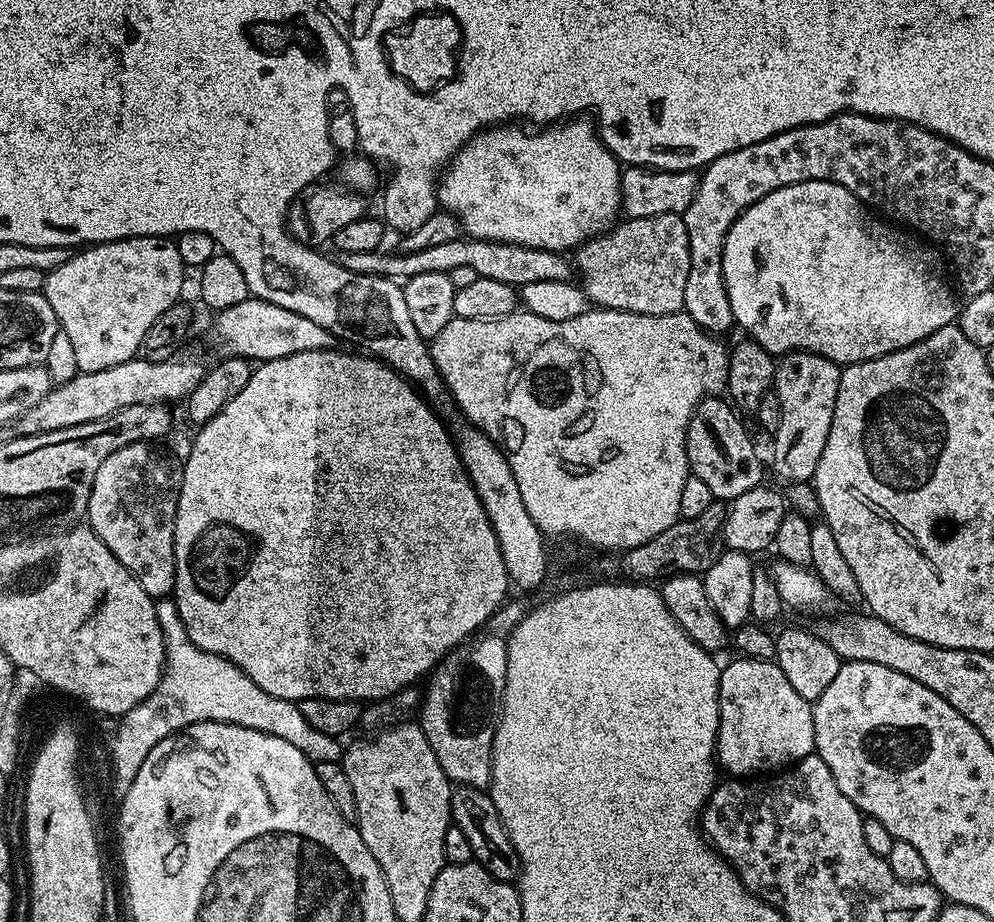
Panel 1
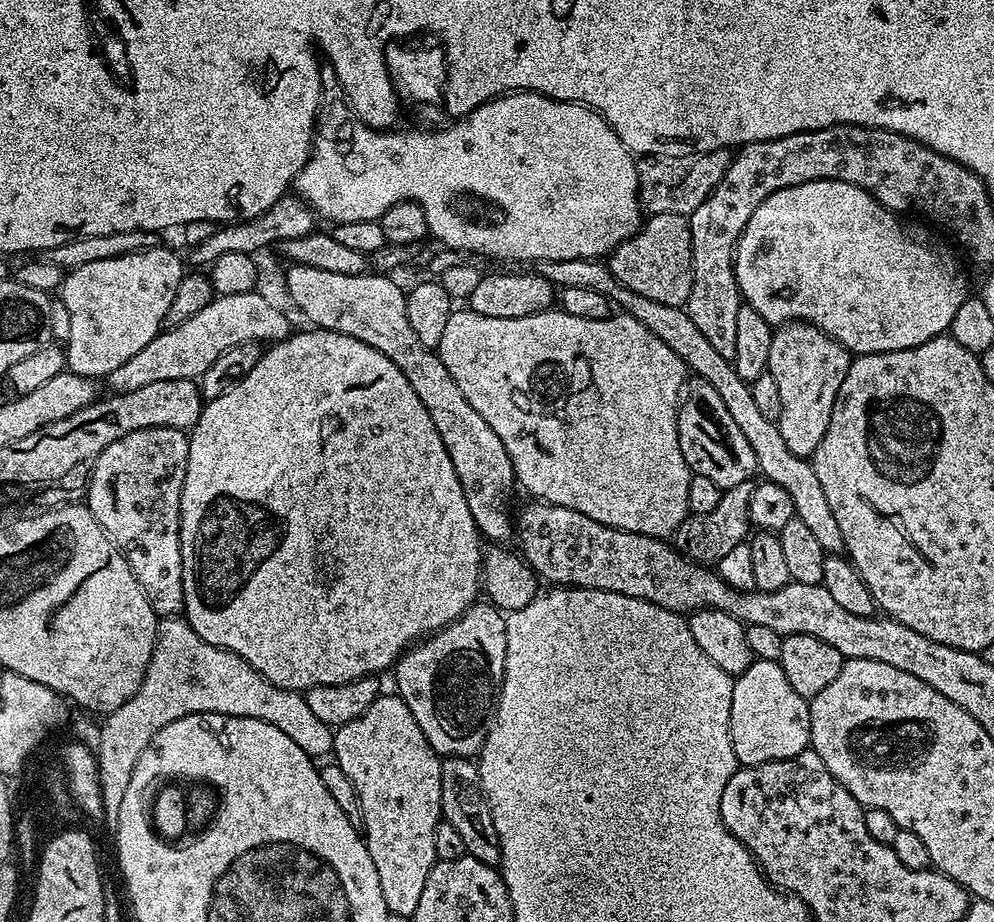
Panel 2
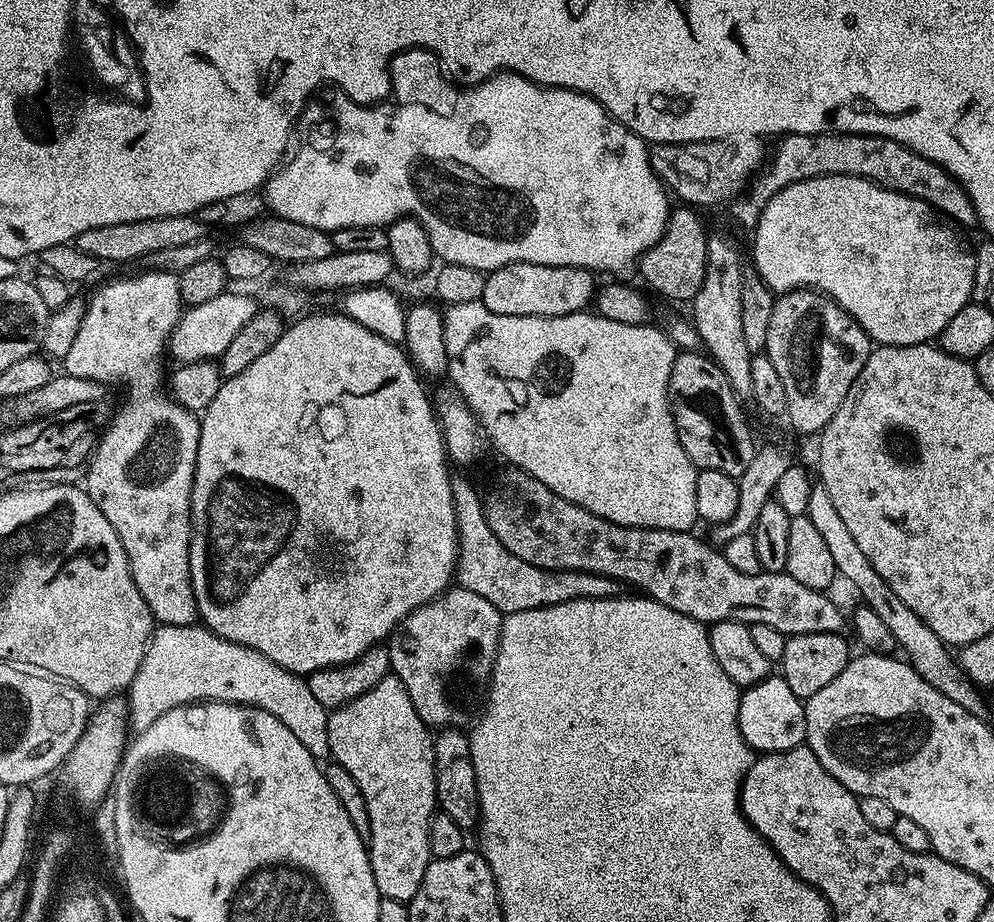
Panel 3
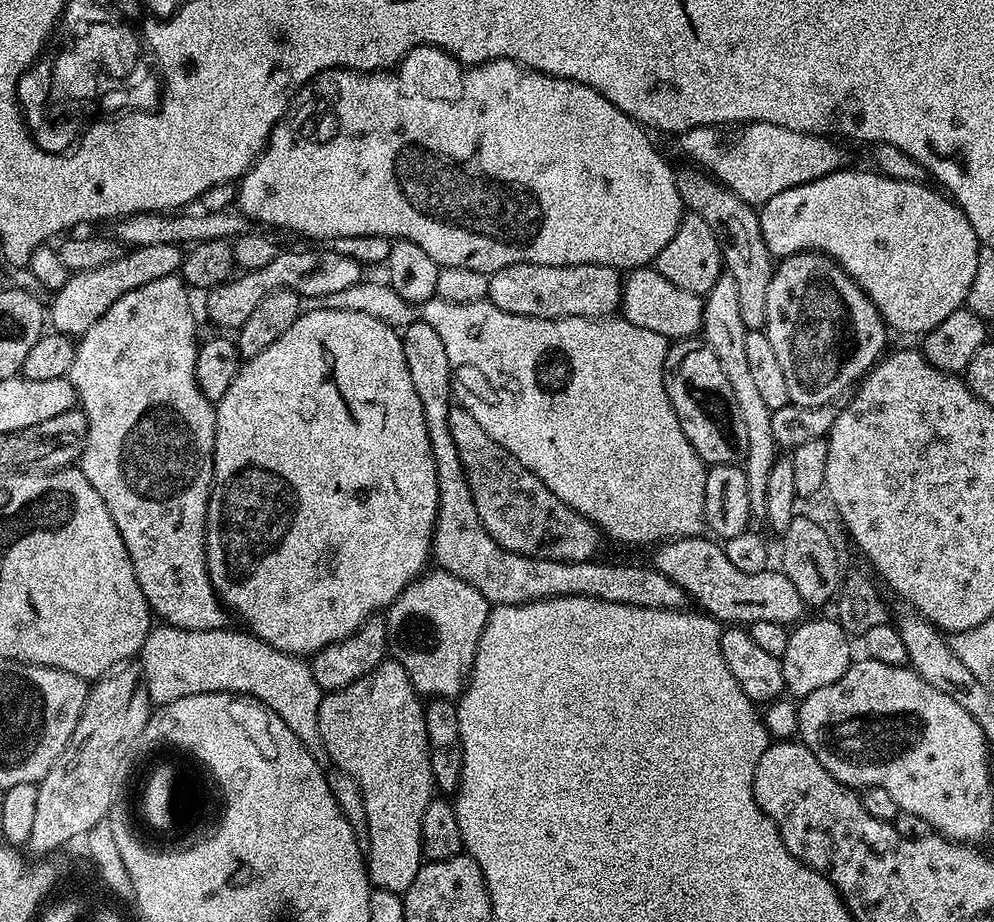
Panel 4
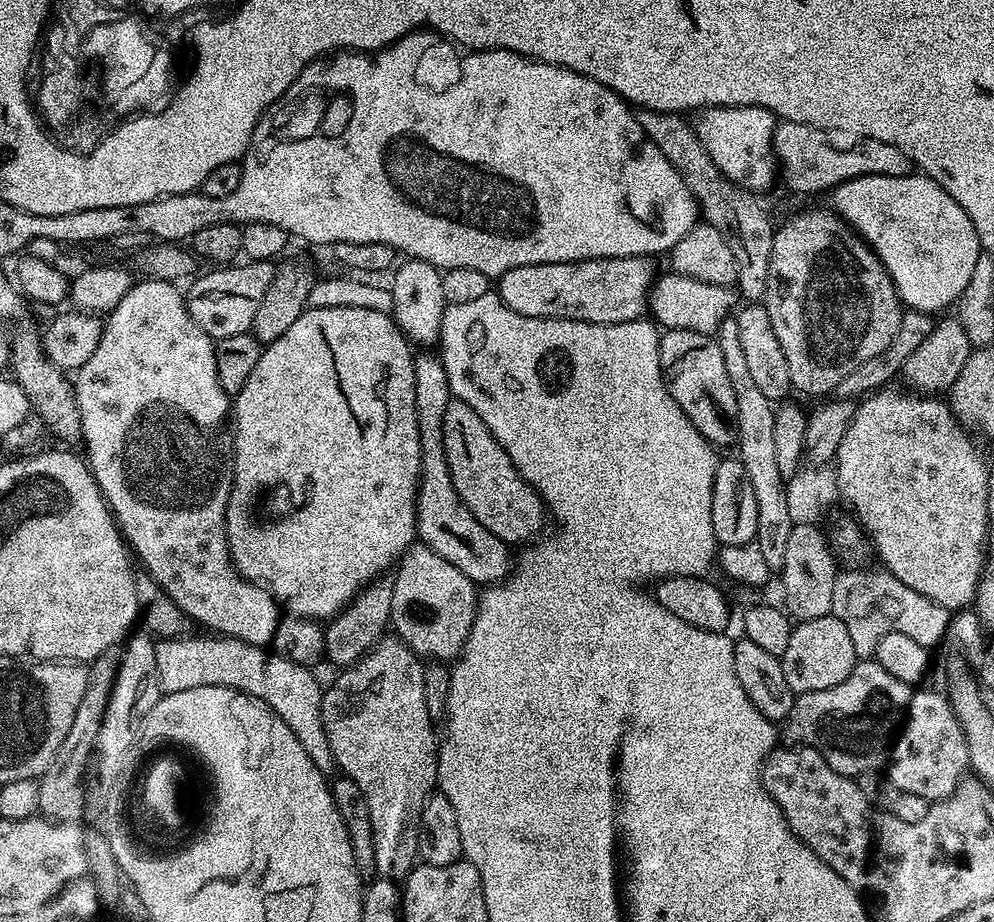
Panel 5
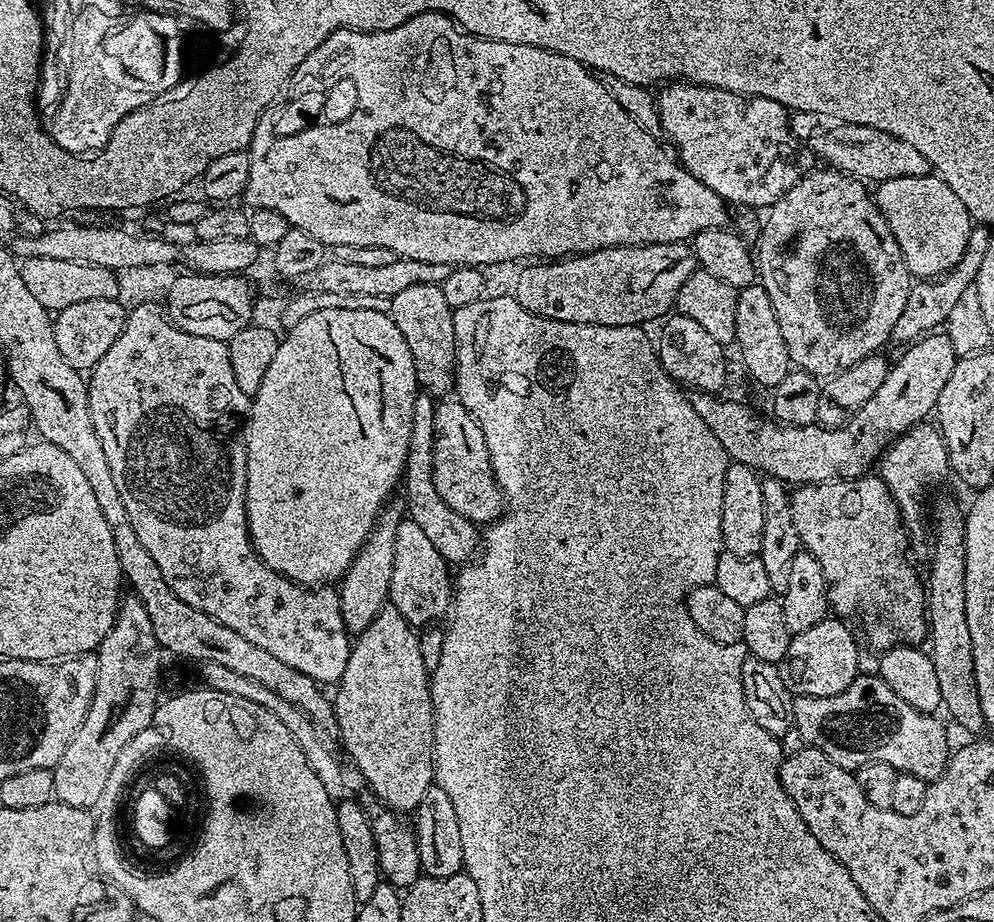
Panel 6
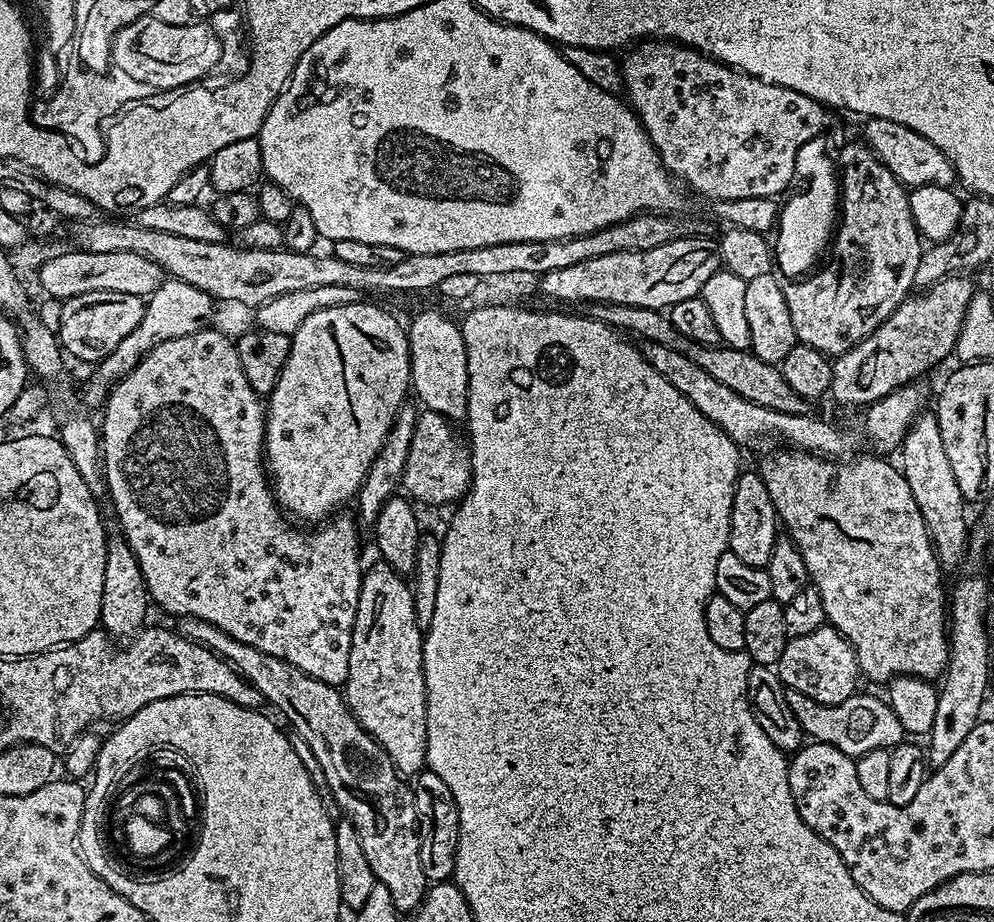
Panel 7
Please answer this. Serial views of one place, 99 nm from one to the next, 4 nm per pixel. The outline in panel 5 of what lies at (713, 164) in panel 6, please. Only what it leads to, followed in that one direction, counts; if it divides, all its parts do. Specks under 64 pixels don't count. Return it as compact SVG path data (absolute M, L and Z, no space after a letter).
M758 106L706 108L697 116L700 117L694 120L696 136L702 146L706 146L706 154L710 154L714 166L718 166L730 182L757 194L764 194L775 180L777 183L778 165L772 139L778 120L771 110Z

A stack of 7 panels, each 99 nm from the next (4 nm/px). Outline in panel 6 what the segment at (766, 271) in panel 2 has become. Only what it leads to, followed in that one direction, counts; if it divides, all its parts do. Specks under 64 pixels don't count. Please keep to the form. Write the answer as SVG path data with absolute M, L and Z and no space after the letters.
M935 174L918 178L890 178L875 185L874 195L888 217L892 233L904 255L908 271L916 278L936 278L958 266L974 227L962 198Z

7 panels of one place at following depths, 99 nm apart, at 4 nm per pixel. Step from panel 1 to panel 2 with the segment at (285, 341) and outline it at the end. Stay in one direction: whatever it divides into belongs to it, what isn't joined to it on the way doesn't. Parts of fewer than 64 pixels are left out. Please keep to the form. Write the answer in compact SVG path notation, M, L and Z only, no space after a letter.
M253 290L246 294L216 296L206 307L198 310L198 314L194 314L194 318L186 318L186 322L171 325L167 330L160 331L154 339L146 342L146 346L142 346L142 350L138 350L134 354L134 358L122 362L122 366L118 366L118 370L110 370L106 377L106 383L108 383L107 391L115 394L117 392L138 390L138 386L150 386L150 382L196 380L204 376L206 370L210 370L210 366L214 366L214 362L218 362L218 358L222 354L226 354L226 350L230 350L230 346L265 342L264 340L275 342L285 340L289 335L290 327L288 328L287 314L278 305L271 304L260 293L260 290Z

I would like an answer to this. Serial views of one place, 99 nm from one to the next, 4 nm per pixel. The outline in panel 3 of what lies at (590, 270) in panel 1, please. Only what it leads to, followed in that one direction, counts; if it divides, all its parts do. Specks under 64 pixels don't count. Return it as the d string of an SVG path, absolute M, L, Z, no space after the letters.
M692 206L673 207L662 238L658 238L658 242L638 261L641 278L658 295L665 296L668 300L691 302L702 286L702 278L706 274L706 246L709 233L704 232L704 224L700 221L699 215L701 216L701 213Z

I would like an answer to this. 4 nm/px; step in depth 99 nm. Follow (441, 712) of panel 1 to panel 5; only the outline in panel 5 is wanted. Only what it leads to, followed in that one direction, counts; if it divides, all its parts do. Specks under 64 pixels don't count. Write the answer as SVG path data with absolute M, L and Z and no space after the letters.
M422 542L412 543L394 568L392 576L391 631L415 656L428 662L452 662L464 651L464 643L476 617L477 585L462 570L450 566L442 554L434 554Z

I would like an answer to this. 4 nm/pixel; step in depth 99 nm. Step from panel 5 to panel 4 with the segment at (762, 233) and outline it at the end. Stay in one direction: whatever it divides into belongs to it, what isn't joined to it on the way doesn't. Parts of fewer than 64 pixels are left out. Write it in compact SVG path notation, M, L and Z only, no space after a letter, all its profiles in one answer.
M681 171L676 181L685 209L698 214L698 218L702 218L702 222L706 222L706 226L710 226L710 230L714 230L714 234L723 241L724 267L727 275L732 276L734 283L738 285L742 322L749 330L763 329L766 322L766 290L770 290L774 258L766 246L766 238L762 238L757 209L742 202L738 194L734 194L703 171L691 171Z

